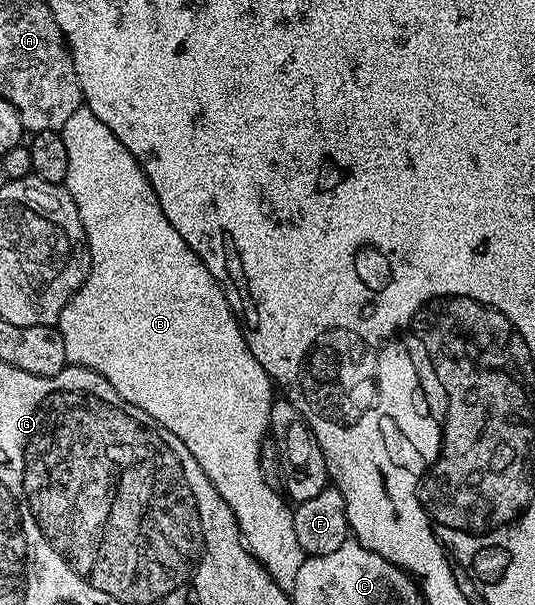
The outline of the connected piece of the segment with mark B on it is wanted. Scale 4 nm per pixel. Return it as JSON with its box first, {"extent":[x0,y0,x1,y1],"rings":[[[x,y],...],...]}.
{"extent":[55,105,307,589],"rings":[[[84,105],[75,109],[75,113],[71,113],[71,117],[67,117],[67,125],[61,128],[60,132],[63,137],[63,145],[67,145],[67,177],[63,186],[66,191],[71,193],[71,197],[79,209],[79,217],[83,221],[83,229],[85,230],[85,239],[89,243],[89,275],[83,281],[81,288],[73,294],[71,301],[63,309],[63,313],[55,325],[63,337],[63,349],[67,349],[69,363],[72,366],[86,367],[99,373],[117,390],[119,397],[123,397],[123,401],[127,401],[131,405],[143,409],[143,413],[155,417],[155,421],[159,421],[159,425],[171,429],[171,433],[175,433],[175,437],[179,437],[179,441],[183,441],[183,445],[187,445],[187,449],[191,449],[191,457],[195,457],[195,461],[199,461],[199,469],[203,469],[203,473],[207,473],[211,485],[215,485],[215,489],[221,494],[223,501],[227,501],[231,513],[235,513],[235,521],[241,530],[241,538],[245,540],[245,546],[248,547],[249,552],[263,564],[267,573],[278,585],[286,589],[292,588],[295,577],[299,573],[299,565],[303,565],[307,556],[304,549],[299,545],[299,537],[295,537],[293,507],[274,484],[268,483],[264,479],[260,461],[261,445],[267,438],[269,414],[271,413],[271,405],[275,401],[273,380],[269,378],[263,365],[259,365],[259,361],[255,361],[255,353],[251,353],[251,349],[247,345],[245,333],[241,329],[241,324],[237,322],[237,314],[233,312],[227,301],[225,290],[218,283],[217,278],[207,269],[207,265],[203,265],[203,261],[194,253],[191,245],[187,245],[187,241],[183,241],[183,237],[179,237],[175,225],[171,225],[171,221],[167,221],[143,169],[137,164],[136,157],[125,148],[123,141],[119,141],[119,137],[115,137],[115,133],[111,133],[111,129],[107,129],[107,125],[103,125],[103,121],[99,121],[99,117],[95,117],[95,113],[91,113],[91,109]]]}

